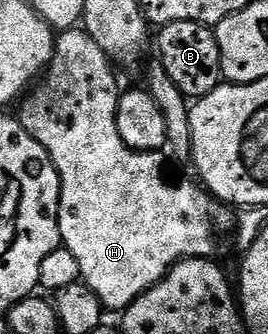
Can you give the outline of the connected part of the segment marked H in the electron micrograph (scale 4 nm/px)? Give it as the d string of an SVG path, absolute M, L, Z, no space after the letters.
M85 28L59 32L54 43L54 58L32 91L21 98L16 116L28 135L48 151L60 175L62 198L58 222L62 245L76 255L82 281L95 293L103 310L125 311L137 297L164 280L178 261L186 257L213 258L218 241L214 238L214 221L199 182L191 179L173 185L165 181L165 152L135 153L120 139L120 131L116 131L120 88L114 72L110 57L96 39L87 35Z

